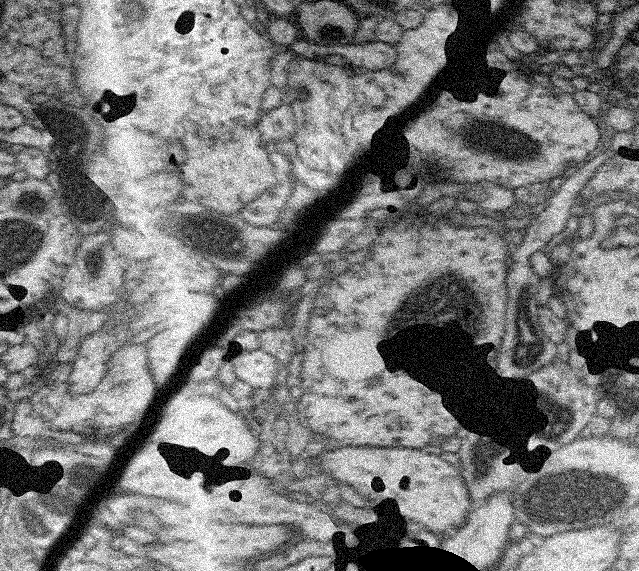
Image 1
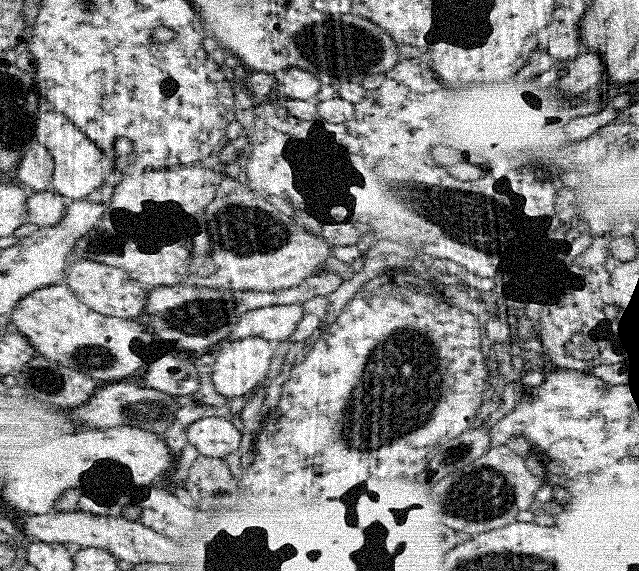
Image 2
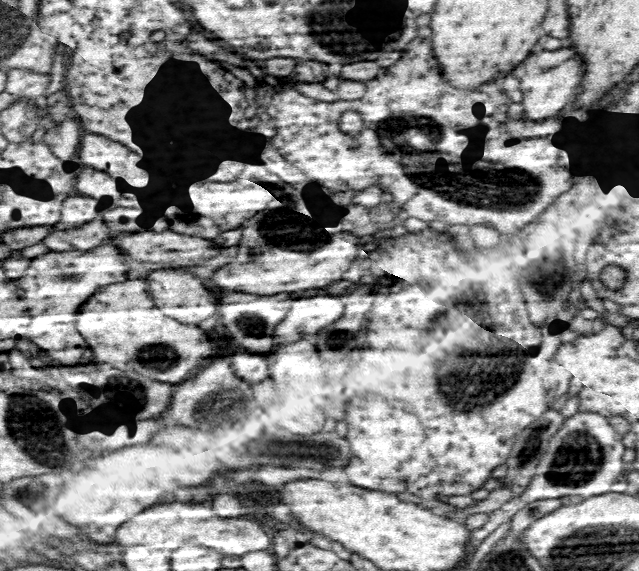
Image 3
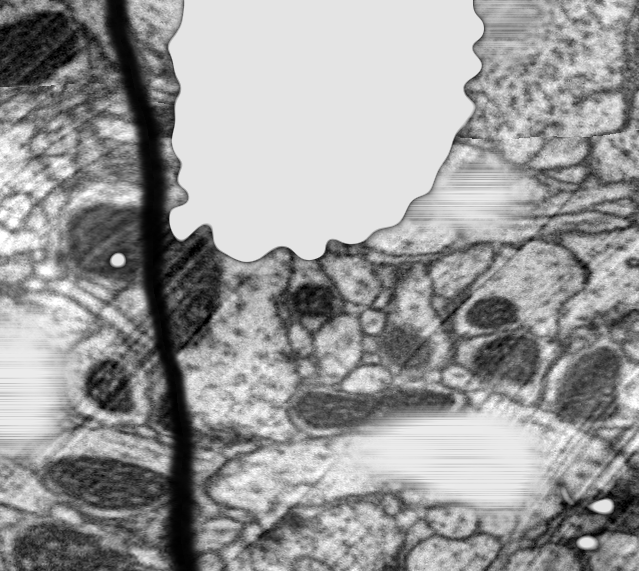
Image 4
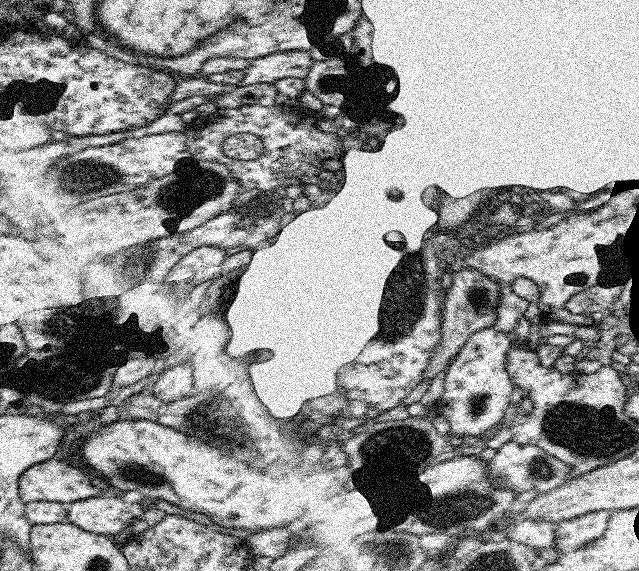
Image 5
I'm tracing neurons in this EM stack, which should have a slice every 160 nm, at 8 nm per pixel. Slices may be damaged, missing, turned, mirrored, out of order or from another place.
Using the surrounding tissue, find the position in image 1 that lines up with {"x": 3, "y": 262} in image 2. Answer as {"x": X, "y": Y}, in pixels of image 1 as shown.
{"x": 110, "y": 303}

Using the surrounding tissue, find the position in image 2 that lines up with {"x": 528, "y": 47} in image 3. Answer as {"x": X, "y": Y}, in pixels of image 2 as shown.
{"x": 516, "y": 78}

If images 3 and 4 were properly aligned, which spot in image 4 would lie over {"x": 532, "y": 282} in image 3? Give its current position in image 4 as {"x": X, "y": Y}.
{"x": 120, "y": 227}

